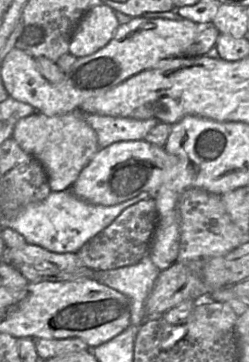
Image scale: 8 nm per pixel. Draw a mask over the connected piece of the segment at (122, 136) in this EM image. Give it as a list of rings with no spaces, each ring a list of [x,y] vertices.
[[[82,114],[82,117],[96,132],[100,149],[114,142],[144,140],[149,131],[161,122],[154,118],[138,120],[98,114]]]

